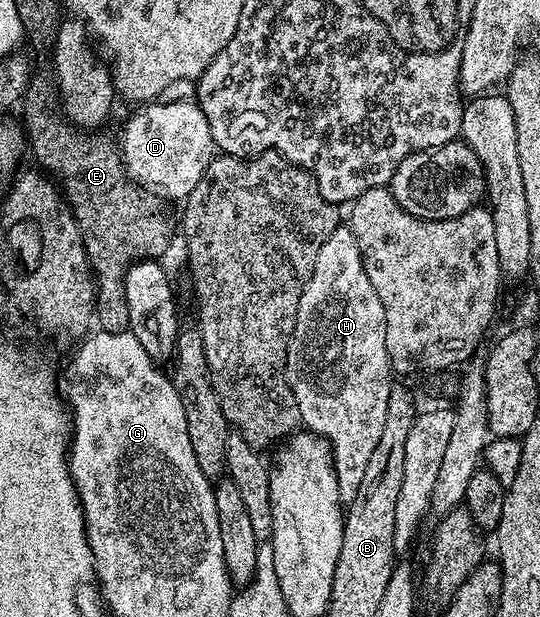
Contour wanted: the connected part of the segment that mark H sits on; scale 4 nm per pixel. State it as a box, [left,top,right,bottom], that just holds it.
[287,224,393,503]

